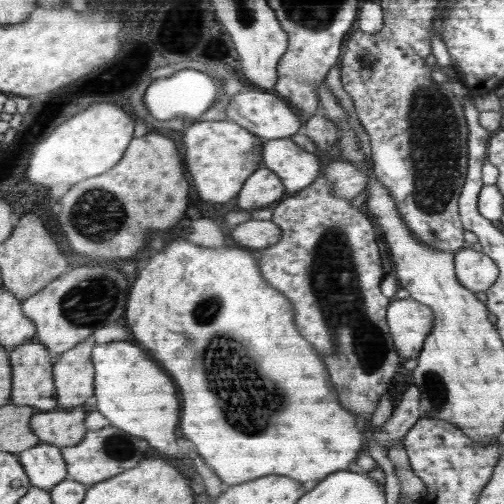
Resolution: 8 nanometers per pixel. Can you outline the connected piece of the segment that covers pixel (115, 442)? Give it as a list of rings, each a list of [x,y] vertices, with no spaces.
[[[106,426],[97,431],[87,431],[83,442],[62,449],[67,461],[67,478],[78,481],[87,487],[110,479],[124,471],[131,470],[144,460],[142,440],[114,426]]]

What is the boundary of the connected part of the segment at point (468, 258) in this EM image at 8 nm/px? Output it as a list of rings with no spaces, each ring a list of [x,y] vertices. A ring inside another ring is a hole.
[[[462,248],[454,253],[454,272],[464,288],[477,293],[492,287],[499,270],[496,263],[482,251]]]

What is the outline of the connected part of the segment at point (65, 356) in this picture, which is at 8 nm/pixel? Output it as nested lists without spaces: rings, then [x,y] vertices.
[[[94,334],[70,351],[60,353],[55,364],[55,381],[60,407],[79,407],[86,398],[92,396],[92,348],[95,348]]]

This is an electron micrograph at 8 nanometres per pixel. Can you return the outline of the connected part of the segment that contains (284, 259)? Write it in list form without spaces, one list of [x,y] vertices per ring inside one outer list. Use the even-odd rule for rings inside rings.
[[[318,176],[310,186],[293,195],[285,196],[274,205],[272,221],[280,227],[280,242],[268,248],[259,261],[260,275],[292,300],[296,329],[314,348],[324,354],[324,364],[330,372],[330,380],[342,398],[340,404],[358,415],[361,422],[370,421],[380,397],[388,392],[392,378],[402,366],[393,338],[390,334],[386,314],[392,298],[382,295],[380,282],[387,269],[376,243],[378,229],[360,207],[352,207],[352,200],[336,197],[326,176]]]

